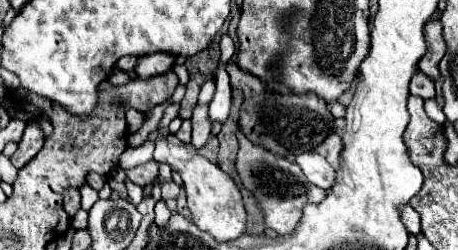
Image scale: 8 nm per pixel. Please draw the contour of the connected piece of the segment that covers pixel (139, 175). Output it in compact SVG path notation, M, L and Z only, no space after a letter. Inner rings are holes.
M149 161L147 165L141 165L141 167L135 167L135 169L127 169L125 175L135 185L145 187L145 185L149 185L155 179L155 175L157 175L157 163L155 161Z

